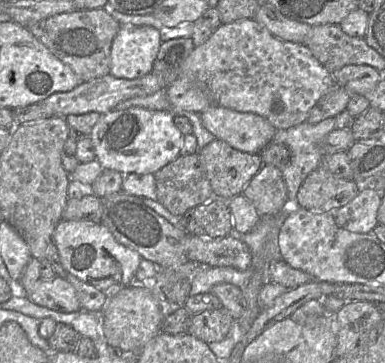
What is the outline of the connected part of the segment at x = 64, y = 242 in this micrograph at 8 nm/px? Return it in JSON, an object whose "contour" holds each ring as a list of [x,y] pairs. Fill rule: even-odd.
{"contour":[[[61,220],[54,231],[53,241],[62,266],[68,273],[104,292],[107,296],[131,286],[142,256],[119,243],[110,230],[101,223]]]}

